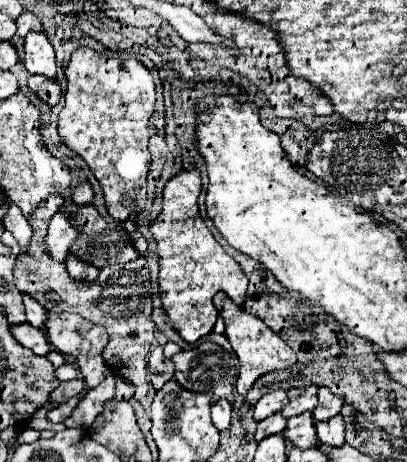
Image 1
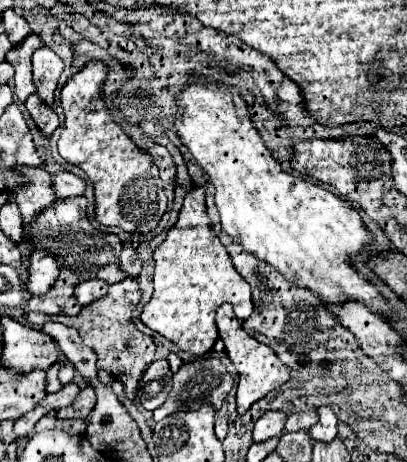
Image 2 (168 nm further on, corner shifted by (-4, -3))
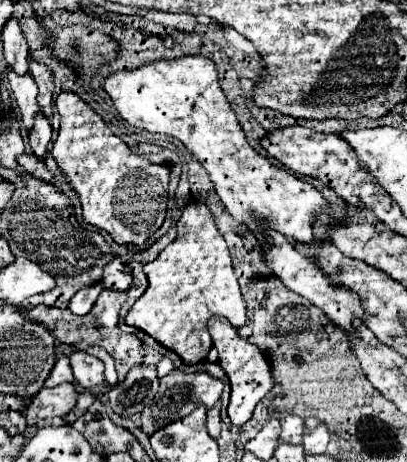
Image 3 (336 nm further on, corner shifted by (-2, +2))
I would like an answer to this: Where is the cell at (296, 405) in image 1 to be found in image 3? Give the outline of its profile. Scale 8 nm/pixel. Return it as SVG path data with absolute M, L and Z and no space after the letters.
M285 415L281 419L281 439L285 443L301 443L301 437L303 437L303 429L305 429L305 421L297 415Z

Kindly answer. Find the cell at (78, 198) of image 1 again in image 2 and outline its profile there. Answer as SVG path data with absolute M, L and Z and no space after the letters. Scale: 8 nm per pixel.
M59 172L51 176L51 184L55 186L55 192L59 192L59 198L71 198L71 196L83 196L85 182L69 172Z

